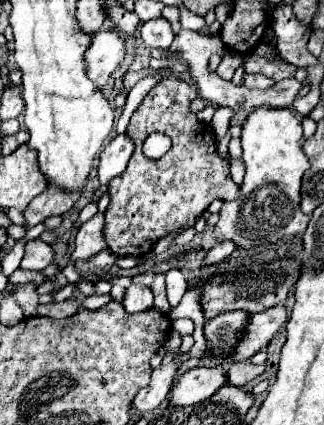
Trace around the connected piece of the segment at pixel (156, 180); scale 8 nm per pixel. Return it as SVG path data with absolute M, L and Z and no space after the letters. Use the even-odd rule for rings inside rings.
M169 76L153 86L133 112L127 136L135 144L135 152L127 170L109 182L111 204L105 212L103 236L113 254L145 256L165 234L177 228L191 228L215 198L235 200L241 196L239 186L229 176L229 164L217 154L213 128L207 128L189 110L195 98L195 86L177 76ZM153 132L163 132L173 140L171 150L159 160L147 158L141 150L145 138Z

